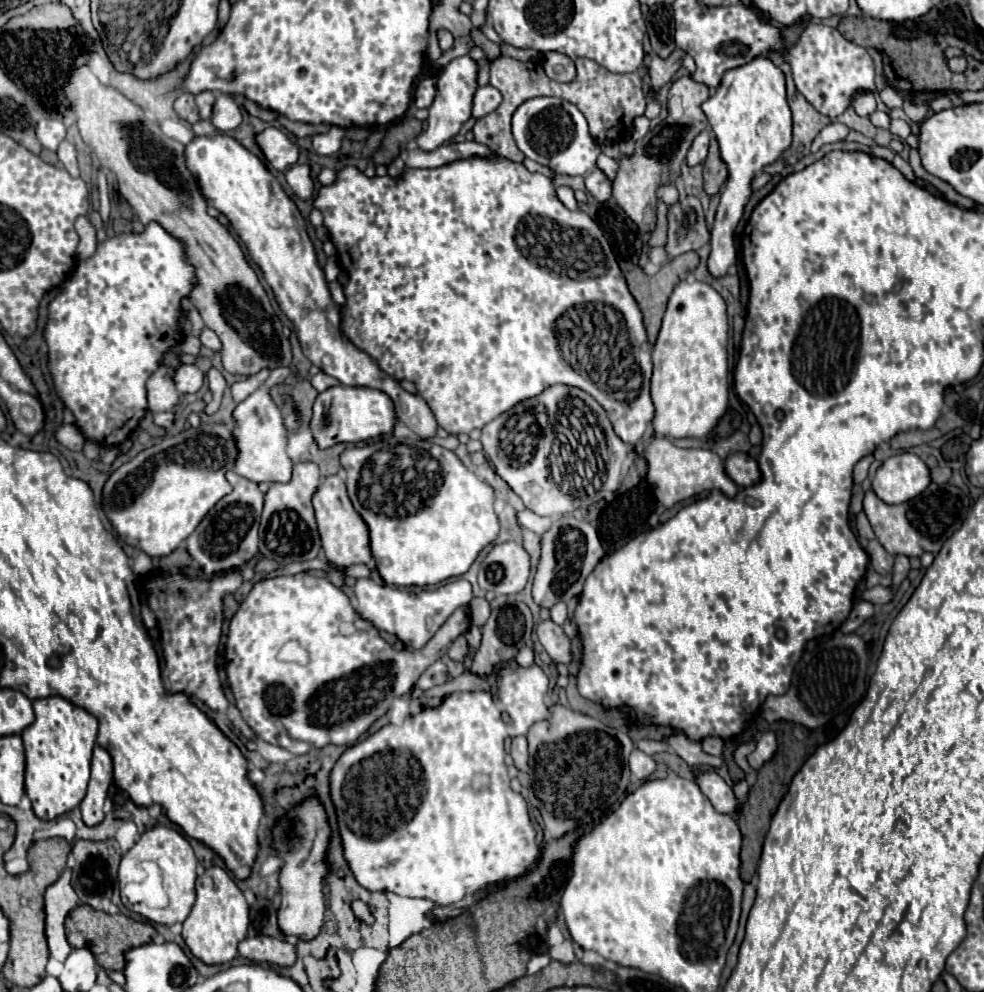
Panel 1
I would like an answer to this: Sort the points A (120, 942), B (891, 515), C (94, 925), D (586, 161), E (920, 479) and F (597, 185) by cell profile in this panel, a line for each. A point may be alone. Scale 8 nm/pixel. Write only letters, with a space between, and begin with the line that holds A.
A C
B
D
E
F

